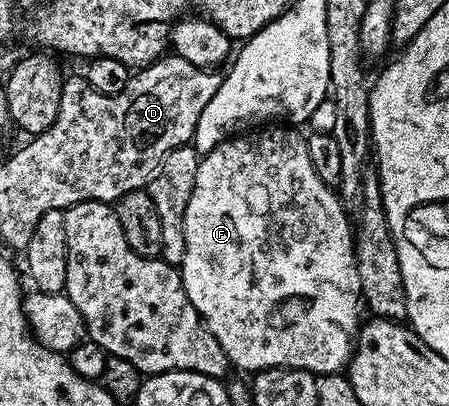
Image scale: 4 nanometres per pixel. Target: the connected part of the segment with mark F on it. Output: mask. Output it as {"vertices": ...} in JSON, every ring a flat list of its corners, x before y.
{"vertices":[[290,126,263,128,266,128,263,132,254,132,251,136,235,134,199,159,196,186,192,190,192,198,188,198,188,210,184,214,184,258,180,265,182,285,192,306,196,306,196,310,202,315,206,329,214,335,216,342,220,342,224,354,235,369,243,368,247,374,259,372,261,368,299,368,315,374,341,373,356,351,356,337,360,327,358,304,360,308,363,303,354,257,352,220,342,207,337,191,329,188,320,178,320,174,312,170,306,136]]}

